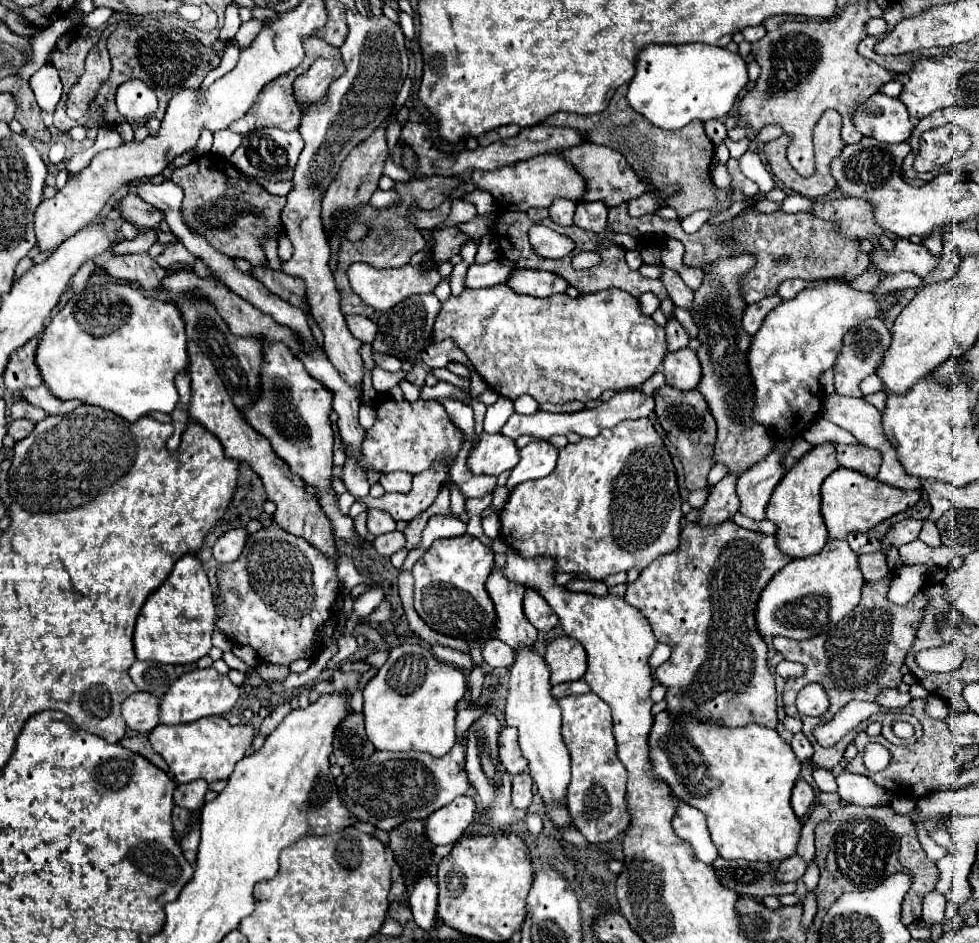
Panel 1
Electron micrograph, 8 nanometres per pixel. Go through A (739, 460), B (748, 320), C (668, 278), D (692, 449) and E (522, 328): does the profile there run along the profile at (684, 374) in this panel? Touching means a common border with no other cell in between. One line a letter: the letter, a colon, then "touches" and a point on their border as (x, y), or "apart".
A: touches (700, 368)
B: apart
C: apart
D: touches (679, 389)
E: touches (662, 361)

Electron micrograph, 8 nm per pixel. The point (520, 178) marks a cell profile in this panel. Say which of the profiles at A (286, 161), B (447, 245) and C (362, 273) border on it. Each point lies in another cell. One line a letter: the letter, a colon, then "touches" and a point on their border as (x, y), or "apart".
A: apart
B: apart
C: apart

